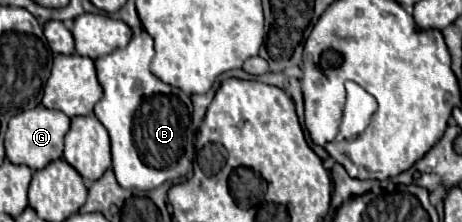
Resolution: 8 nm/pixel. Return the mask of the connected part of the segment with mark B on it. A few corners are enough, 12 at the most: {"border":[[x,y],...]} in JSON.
{"border":[[147,32],[95,60],[95,116],[123,188],[193,164],[191,98],[151,70]]}

